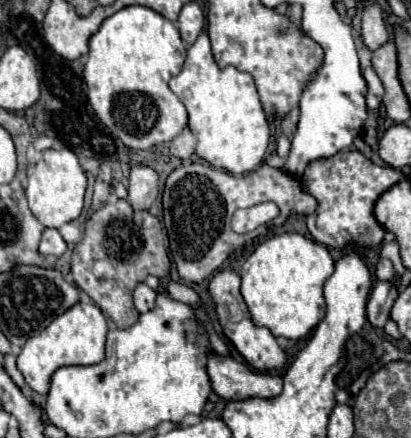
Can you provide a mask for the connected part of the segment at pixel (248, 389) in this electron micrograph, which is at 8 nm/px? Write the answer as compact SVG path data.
M213 350L207 354L207 374L213 390L225 400L245 400L253 396L269 398L281 392L283 380L271 374L257 374L233 356L221 356Z

